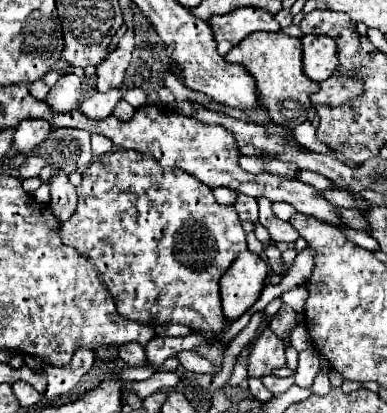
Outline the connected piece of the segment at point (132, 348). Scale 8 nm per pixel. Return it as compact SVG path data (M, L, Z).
M126 343L118 347L120 351L120 359L124 365L128 367L146 367L146 355L144 355L144 347L138 343Z

